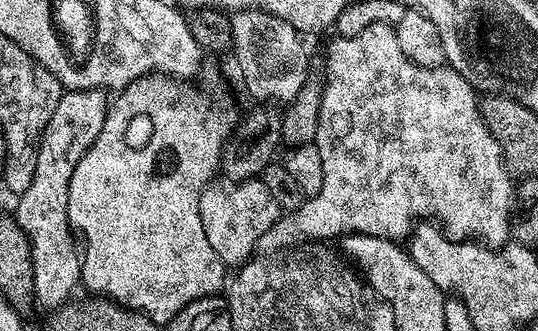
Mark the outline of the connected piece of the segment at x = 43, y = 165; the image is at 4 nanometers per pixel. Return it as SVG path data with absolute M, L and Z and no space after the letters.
M101 88L63 91L38 144L36 174L32 174L28 190L17 197L16 219L28 238L32 254L32 300L45 310L60 308L67 303L71 299L70 291L79 287L82 278L80 244L68 218L68 186L72 182L76 162L84 158L92 142L96 142L100 130L104 130L107 107L108 96Z

